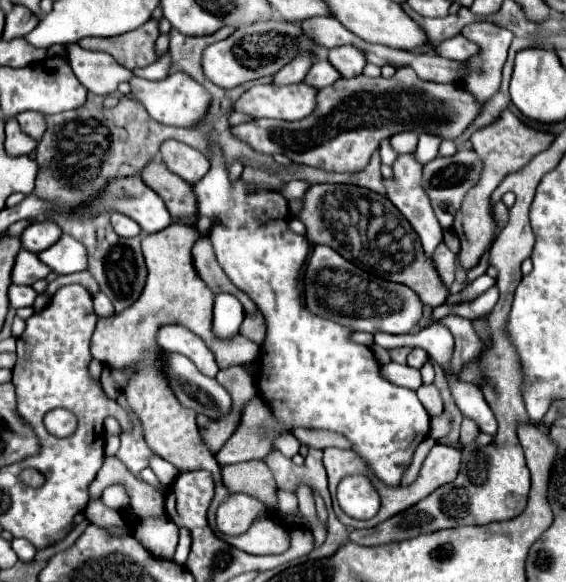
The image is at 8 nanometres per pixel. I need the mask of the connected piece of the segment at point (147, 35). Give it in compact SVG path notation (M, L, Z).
M147 21L143 27L117 35L117 37L87 37L79 45L89 51L103 51L115 57L115 61L127 69L145 67L157 61L155 39L159 37L157 21Z

